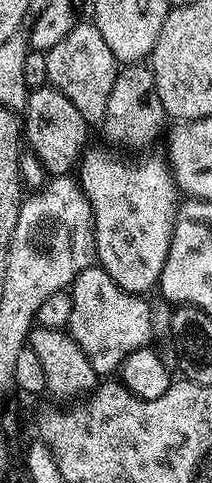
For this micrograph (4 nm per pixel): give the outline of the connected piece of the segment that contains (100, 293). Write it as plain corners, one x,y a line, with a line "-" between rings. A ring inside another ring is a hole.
98,265
86,267
75,278
75,282
71,284
69,290
73,301
73,313
69,313
67,327
69,328
69,333
77,341
77,345
85,353
89,365
93,365
96,376
114,376
111,374
114,371
116,374
122,368
125,357
129,357
129,353
148,346
152,342
151,322
149,321
150,302
142,294
121,289
113,281
113,277
109,277
109,273
105,273
103,267

